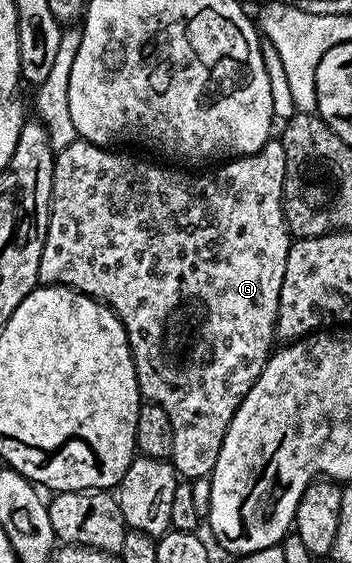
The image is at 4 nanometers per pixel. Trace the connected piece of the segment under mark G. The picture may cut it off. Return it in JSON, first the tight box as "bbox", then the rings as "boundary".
{"bbox":[39,138,293,481],"boundary":[[[272,138],[265,146],[261,146],[261,150],[248,156],[232,158],[222,166],[216,167],[219,169],[216,170],[215,176],[188,175],[186,171],[176,170],[162,163],[150,164],[147,160],[138,160],[137,157],[126,156],[123,152],[126,151],[112,150],[107,146],[76,139],[56,155],[51,191],[51,217],[47,223],[47,233],[41,250],[39,284],[74,288],[76,292],[84,292],[86,296],[108,305],[118,316],[131,347],[139,395],[144,401],[159,404],[165,410],[165,414],[169,414],[169,422],[173,422],[173,454],[170,461],[180,477],[192,481],[202,476],[210,476],[214,470],[223,445],[223,435],[229,430],[229,422],[233,422],[253,382],[257,382],[277,338],[275,323],[281,298],[281,282],[285,278],[285,262],[289,258],[289,250],[293,243],[293,237],[287,230],[287,219],[283,216],[285,146],[282,139]]]}

